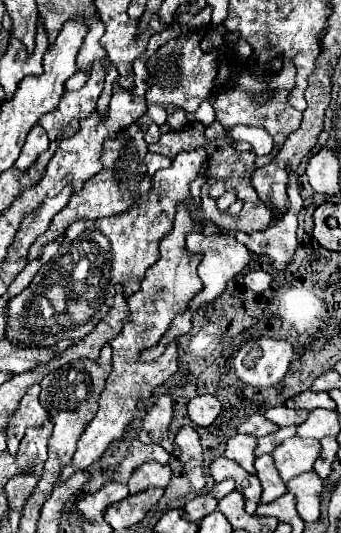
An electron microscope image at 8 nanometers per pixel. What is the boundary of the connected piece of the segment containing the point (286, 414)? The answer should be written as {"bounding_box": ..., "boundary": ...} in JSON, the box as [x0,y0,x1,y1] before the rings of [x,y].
{"bounding_box":[264,405,308,427],"boundary":[[[280,405],[280,407],[272,407],[264,413],[266,419],[270,419],[272,423],[280,425],[280,427],[286,427],[286,425],[300,425],[308,419],[308,411],[302,411],[302,409],[290,409],[286,405]]]}

